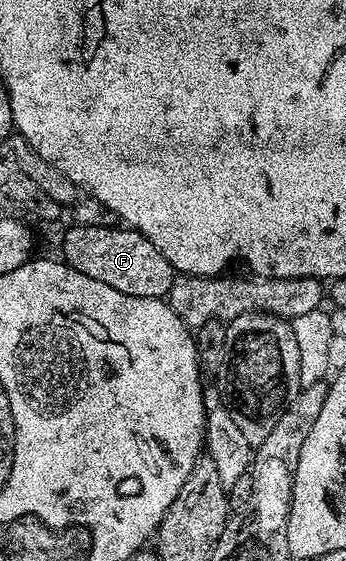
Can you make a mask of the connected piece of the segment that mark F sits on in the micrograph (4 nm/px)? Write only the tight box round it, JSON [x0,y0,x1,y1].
[61,225,175,299]

